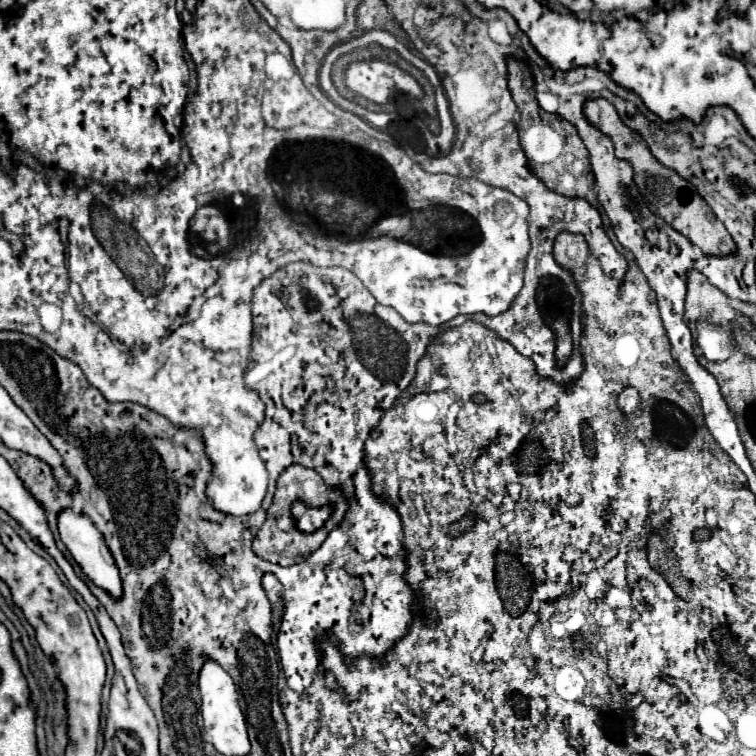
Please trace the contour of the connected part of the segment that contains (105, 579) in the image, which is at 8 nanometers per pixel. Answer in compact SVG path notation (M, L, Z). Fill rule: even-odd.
M64 509L58 517L58 529L60 529L60 539L62 543L68 547L70 555L76 559L76 563L80 565L80 569L84 571L84 575L100 589L108 591L112 595L112 599L120 601L122 597L122 579L120 579L120 571L114 563L114 557L110 553L110 549L106 547L106 541L102 539L102 533L94 527L94 523L90 523L90 519L86 519L86 515L76 515L72 509Z

